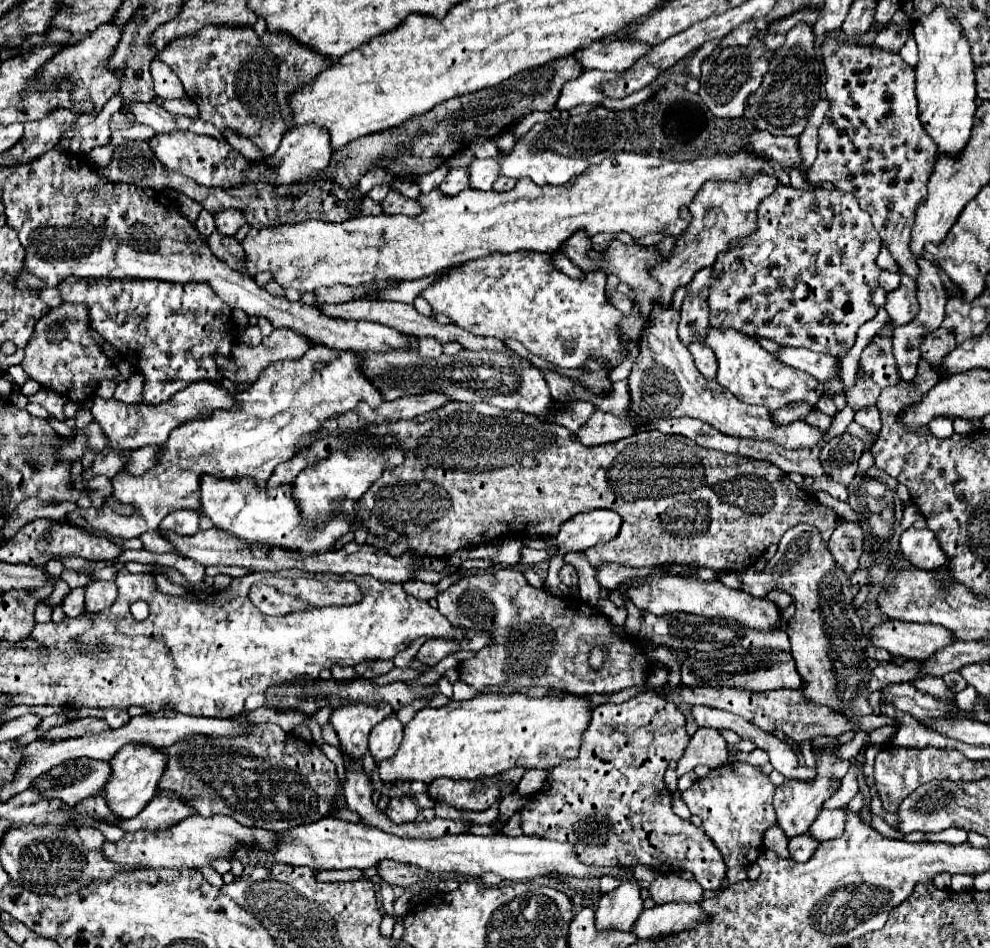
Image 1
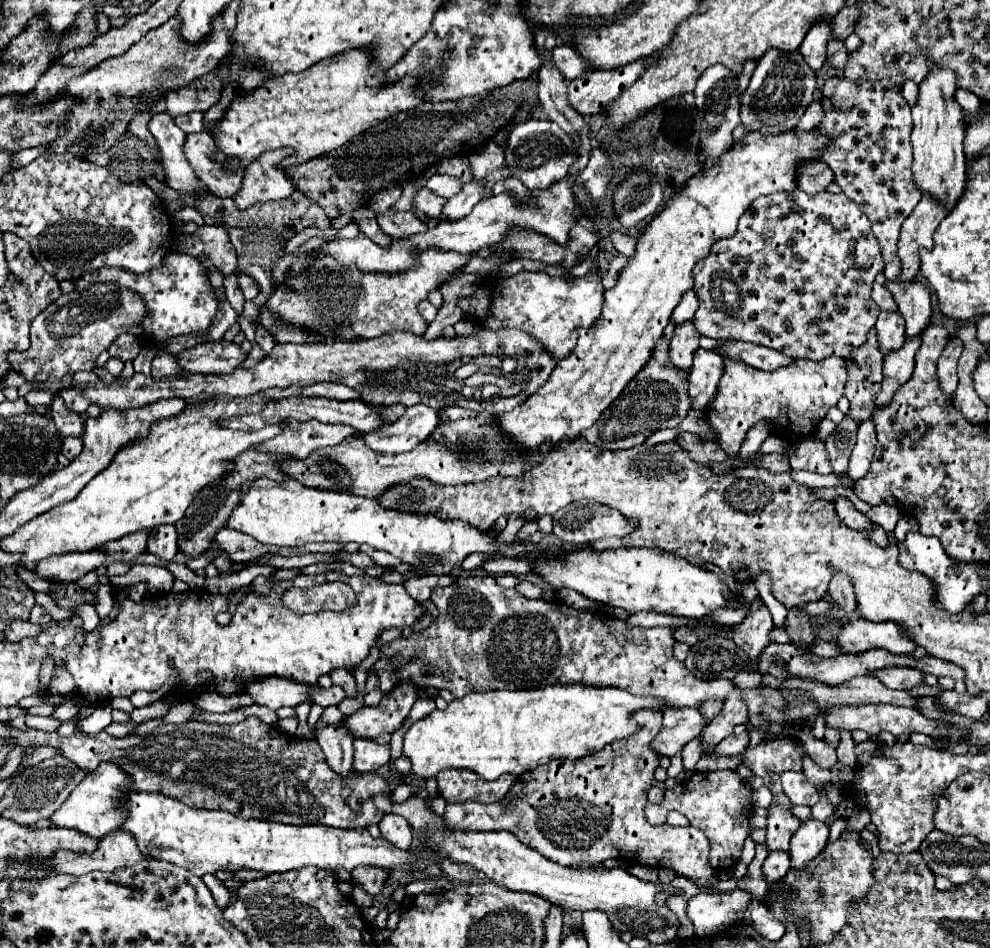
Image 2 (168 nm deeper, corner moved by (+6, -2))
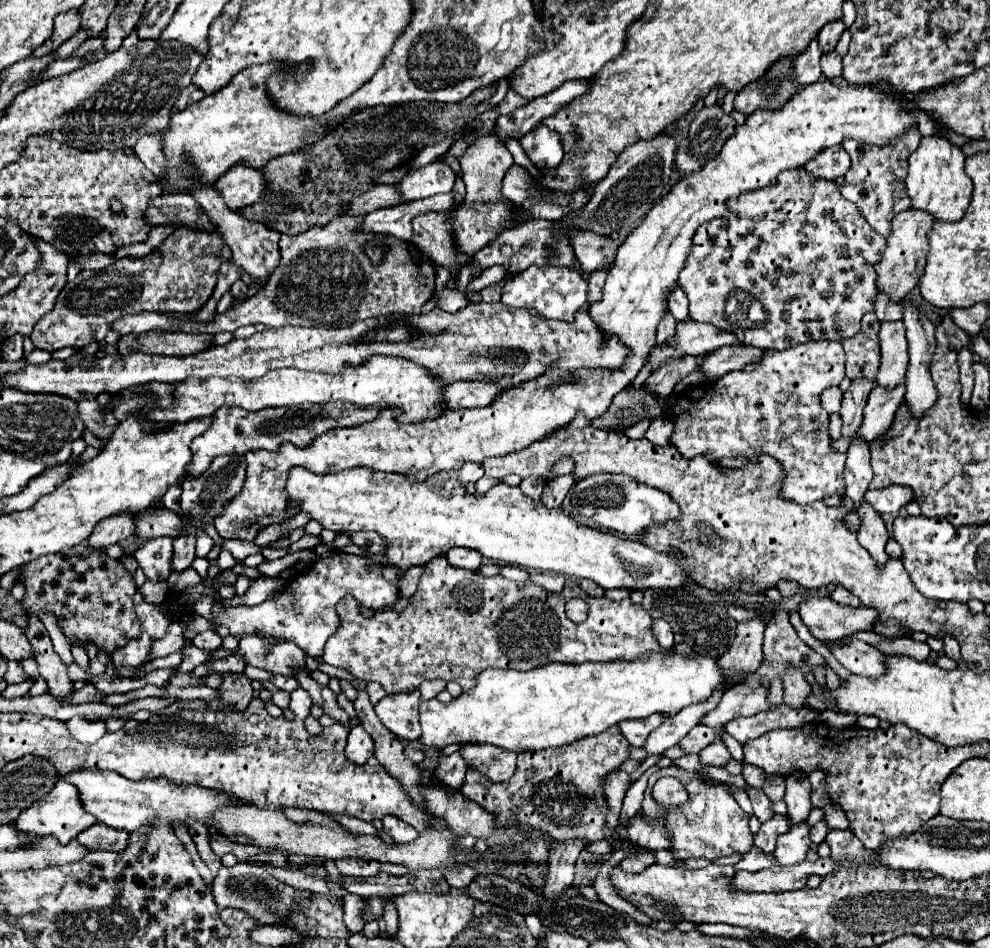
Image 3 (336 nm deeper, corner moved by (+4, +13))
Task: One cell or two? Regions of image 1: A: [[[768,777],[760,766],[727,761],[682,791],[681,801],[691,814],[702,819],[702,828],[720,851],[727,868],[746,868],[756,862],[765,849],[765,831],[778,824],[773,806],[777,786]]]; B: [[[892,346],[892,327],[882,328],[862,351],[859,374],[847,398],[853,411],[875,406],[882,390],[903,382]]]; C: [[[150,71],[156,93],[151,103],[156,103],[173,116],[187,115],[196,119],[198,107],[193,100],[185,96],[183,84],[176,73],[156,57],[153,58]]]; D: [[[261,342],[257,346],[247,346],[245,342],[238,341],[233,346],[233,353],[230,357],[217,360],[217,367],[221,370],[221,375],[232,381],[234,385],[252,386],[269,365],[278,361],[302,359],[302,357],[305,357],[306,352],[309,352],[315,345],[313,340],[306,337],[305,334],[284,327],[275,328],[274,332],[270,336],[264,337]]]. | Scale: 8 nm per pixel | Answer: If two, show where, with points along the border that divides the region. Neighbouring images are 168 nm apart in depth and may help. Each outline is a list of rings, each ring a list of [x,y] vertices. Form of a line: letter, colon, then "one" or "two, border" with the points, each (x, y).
A: one
B: one
C: two, border (156, 96), (168, 99), (184, 96)
D: one

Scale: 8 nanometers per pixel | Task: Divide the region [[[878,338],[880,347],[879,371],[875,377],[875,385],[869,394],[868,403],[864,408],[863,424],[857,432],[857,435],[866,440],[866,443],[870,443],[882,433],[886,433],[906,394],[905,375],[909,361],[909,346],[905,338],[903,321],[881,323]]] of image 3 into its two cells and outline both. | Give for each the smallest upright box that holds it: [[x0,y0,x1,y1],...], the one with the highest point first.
[[875,321,909,387],[857,383,905,443]]

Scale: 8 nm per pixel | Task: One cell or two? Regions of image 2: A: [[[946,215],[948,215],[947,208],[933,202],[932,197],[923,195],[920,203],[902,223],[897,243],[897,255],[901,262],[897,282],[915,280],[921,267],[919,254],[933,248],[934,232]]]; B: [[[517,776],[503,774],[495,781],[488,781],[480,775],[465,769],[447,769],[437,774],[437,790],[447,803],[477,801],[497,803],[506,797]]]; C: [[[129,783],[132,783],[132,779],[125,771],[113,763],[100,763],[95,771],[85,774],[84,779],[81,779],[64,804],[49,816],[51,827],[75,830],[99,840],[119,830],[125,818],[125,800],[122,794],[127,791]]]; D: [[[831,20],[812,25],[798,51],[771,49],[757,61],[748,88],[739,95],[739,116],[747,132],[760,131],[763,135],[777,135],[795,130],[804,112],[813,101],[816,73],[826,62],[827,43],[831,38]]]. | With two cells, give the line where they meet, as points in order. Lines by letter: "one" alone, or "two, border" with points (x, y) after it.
A: one
B: one
C: one
D: two, border (797, 51), (805, 62), (814, 73)

